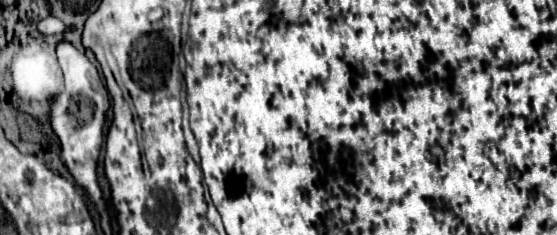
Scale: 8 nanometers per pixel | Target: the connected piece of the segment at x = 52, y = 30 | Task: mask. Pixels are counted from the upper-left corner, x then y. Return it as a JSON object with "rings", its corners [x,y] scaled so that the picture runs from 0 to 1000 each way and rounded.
{"rings":[[[86,68],[86,77],[79,77],[79,85],[68,94],[68,119],[65,128],[72,145],[111,145],[115,136],[115,102],[111,102],[111,85]]]}

